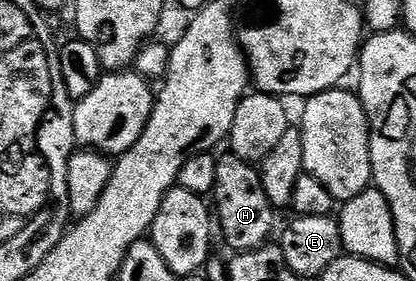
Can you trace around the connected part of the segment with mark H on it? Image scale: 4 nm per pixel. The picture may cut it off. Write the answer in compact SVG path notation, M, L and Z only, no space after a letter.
M231 154L221 155L216 161L216 185L211 195L216 199L214 216L218 221L219 235L220 232L224 235L233 253L253 252L255 248L263 248L269 243L268 235L272 232L277 213L270 198L266 198L266 186L262 186L257 165Z

